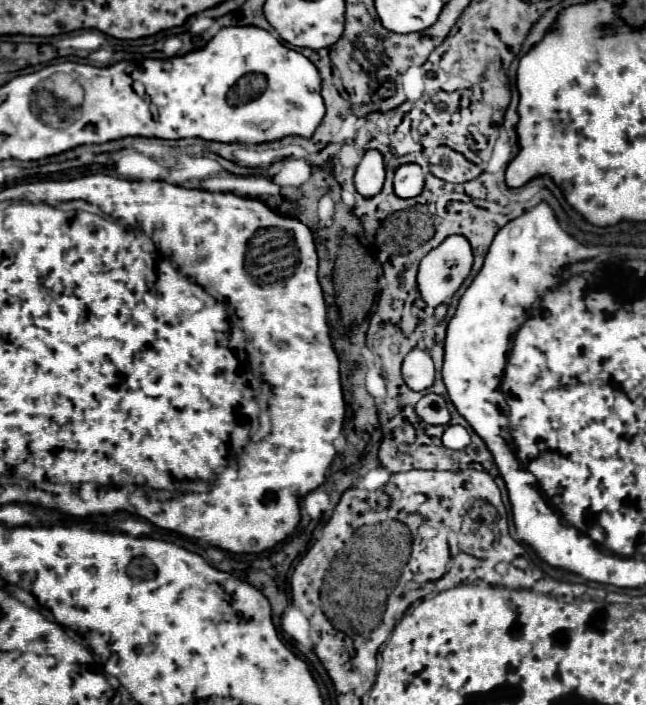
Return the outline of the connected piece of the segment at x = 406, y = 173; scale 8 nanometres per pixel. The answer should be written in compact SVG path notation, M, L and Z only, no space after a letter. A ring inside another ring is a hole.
M402 164L394 174L394 192L400 198L414 198L424 188L424 172L418 164Z

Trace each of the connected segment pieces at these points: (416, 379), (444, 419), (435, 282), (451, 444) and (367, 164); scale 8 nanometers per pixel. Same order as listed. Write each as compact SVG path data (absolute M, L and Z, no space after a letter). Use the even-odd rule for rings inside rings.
M414 348L402 364L402 378L412 390L428 390L434 384L434 364L428 352Z
M426 394L418 404L416 404L418 416L426 424L448 424L450 422L450 410L446 406L446 400L438 394Z
M448 236L438 248L430 250L422 258L420 270L418 270L418 288L420 288L424 302L428 306L438 306L438 304L446 302L448 298L452 298L452 294L468 278L468 274L472 270L472 262L474 262L472 248L470 248L470 242L464 236Z
M448 426L442 436L442 444L450 450L462 450L470 444L470 434L462 426Z
M368 150L356 168L356 190L362 196L374 196L384 184L384 158L378 150Z

